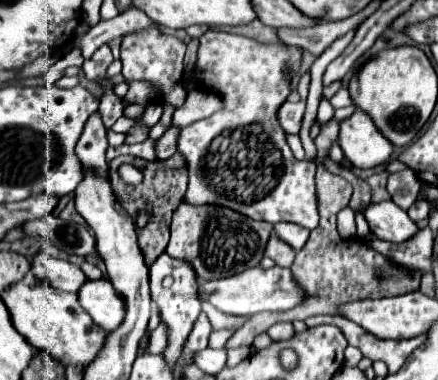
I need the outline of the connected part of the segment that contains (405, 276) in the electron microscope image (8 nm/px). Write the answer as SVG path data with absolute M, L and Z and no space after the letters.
M335 119L327 121L321 125L321 131L315 139L315 147L319 151L319 163L317 163L317 199L319 199L319 215L321 221L319 225L311 231L305 247L297 253L291 271L297 277L297 281L301 283L301 287L305 287L305 291L309 291L309 303L305 303L305 307L297 307L293 311L287 311L285 315L273 315L273 313L261 313L261 315L253 315L243 327L239 327L227 341L225 349L237 349L237 347L251 347L253 339L267 331L273 323L277 321L295 321L295 319L307 319L311 315L337 315L337 305L343 301L353 301L353 299L363 299L363 297L385 297L385 295L403 295L415 291L420 286L421 273L413 271L405 271L402 267L389 263L383 255L379 255L377 251L365 247L363 241L359 239L341 239L335 227L337 221L337 213L349 203L351 199L351 185L337 177L331 175L329 171L323 169L321 159L327 157L327 151L331 147L333 141L337 141L337 133L339 133L339 123Z

